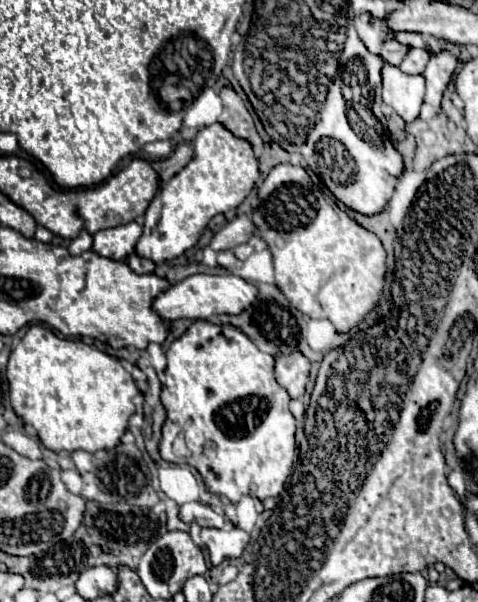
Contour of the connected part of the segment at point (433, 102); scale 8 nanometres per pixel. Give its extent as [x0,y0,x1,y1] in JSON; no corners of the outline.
[424,50,458,114]

